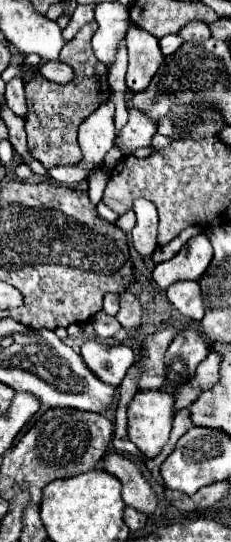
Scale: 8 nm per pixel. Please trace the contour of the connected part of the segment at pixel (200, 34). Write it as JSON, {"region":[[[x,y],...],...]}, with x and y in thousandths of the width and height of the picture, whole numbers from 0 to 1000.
{"region":[[[823,39],[788,50],[779,65],[797,76],[892,76],[909,72],[909,50],[883,39]]]}

